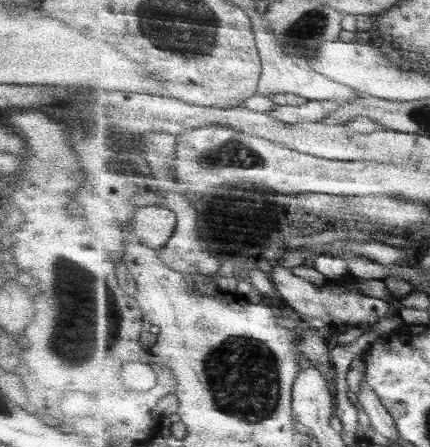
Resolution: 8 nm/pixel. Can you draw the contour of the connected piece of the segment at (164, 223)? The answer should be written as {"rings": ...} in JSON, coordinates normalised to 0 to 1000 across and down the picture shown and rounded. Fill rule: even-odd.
{"rings":[[[379,454],[351,461],[323,461],[307,479],[302,510],[323,532],[323,544],[365,559],[384,555],[409,519],[409,474],[400,474]]]}

